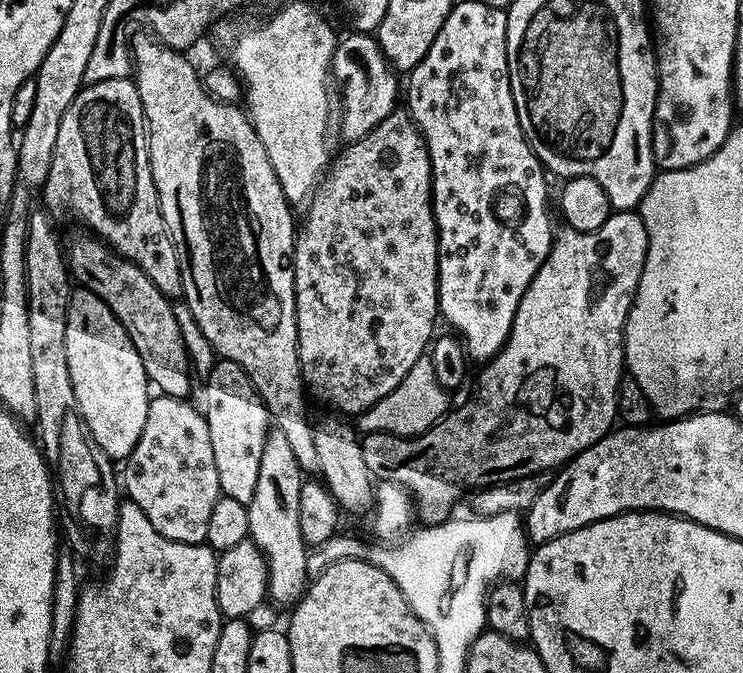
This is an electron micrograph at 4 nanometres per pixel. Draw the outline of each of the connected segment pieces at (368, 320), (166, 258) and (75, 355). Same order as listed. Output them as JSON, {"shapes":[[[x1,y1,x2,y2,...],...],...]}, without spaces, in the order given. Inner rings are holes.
{"shapes":[[[397,110,392,112,386,118,382,118,382,122,378,122,378,126,374,130,370,130,370,134,363,136,361,140,351,141,347,145,348,149,344,153,337,155,335,159,328,165,328,171,320,178,316,191,312,193,307,201,306,209,308,213,301,219,298,224,296,234,296,249,292,255,292,265,294,266,294,286,296,287,296,329,298,330,298,354,300,355,300,373,304,375,304,383,307,391,312,392,324,404,329,404,329,409,335,410,337,413,343,414,348,418,356,418,368,411,382,398,386,398,386,394,390,394,400,385,402,378,406,378,406,374,410,374,410,370,414,366,414,362,418,362,429,351,430,345,434,340,432,327,435,326,436,320,438,324,438,305,440,295,438,294,438,238,436,237,436,219,434,218,434,210,432,209,432,163,428,157,428,148,424,144,424,135,416,128,416,123,408,115,407,111]],[[131,79,103,80,80,89,70,102,70,110,62,114,62,126,58,126,58,142,54,146,54,162,50,162,50,174,42,189,42,200,52,210,69,208,89,224,91,231,103,240,113,252,125,256,137,264,169,298,176,298,184,291,180,259,166,222,162,218,160,199,154,186,152,167,148,161,148,133,144,123,144,111,140,95]],[[77,287,69,296,64,349,70,382,74,382,74,398,78,398,92,444,102,446,113,462,127,460,142,434,142,426,146,426,150,381,134,342,130,342,122,322,114,318,114,310,98,294]]]}

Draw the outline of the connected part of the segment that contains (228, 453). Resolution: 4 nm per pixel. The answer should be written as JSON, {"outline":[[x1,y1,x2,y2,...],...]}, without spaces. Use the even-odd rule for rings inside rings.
{"outline":[[217,359,206,380,202,411,210,430,210,446,214,446,214,466,218,466,221,493,234,498,234,502,248,505,250,498,254,498,258,462,262,462,262,448,270,431,268,407,256,393,250,378,234,362]]}

